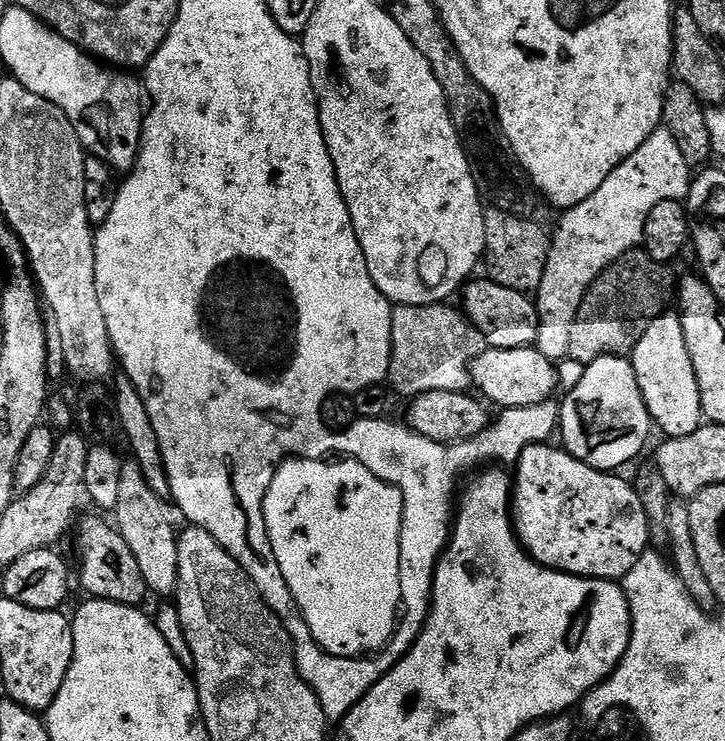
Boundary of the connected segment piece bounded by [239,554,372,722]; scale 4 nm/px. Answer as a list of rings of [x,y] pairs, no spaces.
[[[271,554],[258,557],[253,564],[248,556],[241,555],[239,561],[242,567],[251,569],[250,575],[256,581],[256,587],[268,595],[267,602],[272,611],[278,613],[283,618],[285,626],[288,627],[288,633],[292,636],[292,644],[296,647],[296,665],[300,667],[300,677],[316,692],[320,705],[324,707],[325,716],[332,722],[343,720],[344,715],[356,705],[357,700],[361,699],[360,688],[364,688],[364,680],[372,683],[372,676],[368,676],[372,668],[356,668],[356,664],[340,664],[340,660],[328,660],[328,656],[320,656],[320,652],[316,652],[316,648],[308,644],[308,628],[304,628],[300,620],[296,620],[296,611],[292,609],[291,599],[281,594],[282,574],[276,572],[276,559]]]

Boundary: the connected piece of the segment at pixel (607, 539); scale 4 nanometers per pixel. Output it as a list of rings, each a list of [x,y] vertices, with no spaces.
[[[548,442],[526,446],[526,450],[522,450],[520,459],[514,465],[516,476],[514,472],[514,491],[510,496],[510,515],[514,521],[514,531],[517,540],[520,541],[520,547],[544,568],[554,568],[558,572],[566,572],[570,576],[583,576],[590,580],[623,581],[624,575],[632,569],[638,562],[638,558],[649,547],[646,510],[642,510],[642,502],[638,498],[635,487],[629,481],[627,484],[620,474],[599,472],[596,468],[591,468],[585,461],[574,458],[569,452],[564,451],[563,447],[551,448],[552,446]]]

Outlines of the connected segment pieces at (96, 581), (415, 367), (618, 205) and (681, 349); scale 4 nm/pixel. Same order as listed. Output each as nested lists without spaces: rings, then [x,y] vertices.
[[[88,516],[79,521],[76,532],[76,544],[80,547],[80,584],[88,591],[89,597],[97,600],[109,600],[119,604],[133,606],[143,605],[150,593],[146,586],[146,578],[142,578],[142,570],[138,567],[130,546],[126,546],[126,538],[111,523],[99,520],[96,516]]]
[[[447,303],[442,304],[427,304],[419,308],[418,306],[406,306],[401,304],[393,307],[392,310],[392,357],[390,358],[390,366],[388,367],[390,373],[390,384],[397,393],[408,392],[407,394],[419,394],[422,392],[429,392],[435,388],[454,388],[457,390],[464,390],[469,387],[470,384],[470,362],[475,360],[482,351],[482,341],[480,338],[480,331],[474,327],[464,315],[463,311],[457,310],[456,312]]]
[[[656,129],[612,171],[582,202],[563,213],[560,229],[551,233],[548,261],[541,286],[534,293],[536,313],[540,319],[534,347],[553,362],[569,359],[570,329],[582,306],[588,288],[619,256],[639,249],[644,242],[646,218],[658,202],[687,201],[694,179],[682,150],[670,138],[670,130]]]
[[[669,310],[654,318],[650,326],[646,326],[646,334],[634,346],[630,354],[632,369],[638,378],[638,386],[642,390],[642,398],[652,415],[652,423],[664,434],[687,434],[698,430],[704,420],[702,398],[698,390],[698,378],[694,374],[694,362],[690,362],[690,350],[686,350],[686,334],[683,333],[682,322],[675,311]]]

